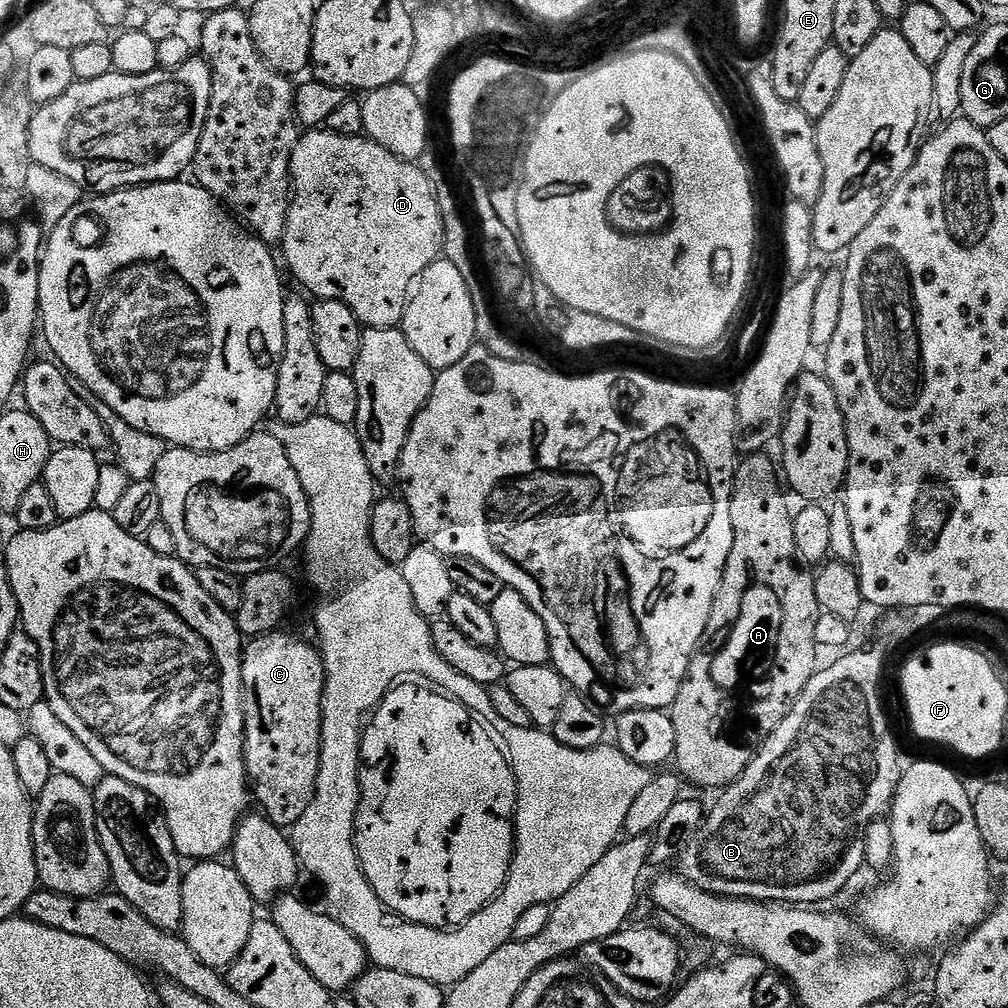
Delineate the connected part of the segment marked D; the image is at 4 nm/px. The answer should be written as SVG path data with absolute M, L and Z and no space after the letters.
M308 130L301 135L298 146L294 146L294 154L292 155L292 175L290 177L290 192L291 200L288 205L288 217L286 218L286 230L284 231L284 238L282 241L282 249L284 248L284 260L283 263L286 265L288 263L288 268L292 271L292 276L305 288L303 291L305 293L313 292L313 297L316 300L337 300L342 302L346 306L350 306L350 310L354 313L360 320L361 325L370 328L394 328L397 327L404 319L404 307L408 305L408 297L413 291L414 285L417 280L420 279L420 275L426 270L426 266L430 266L435 262L435 260L441 259L444 250L444 223L442 222L442 214L440 213L440 207L436 201L436 191L433 188L432 183L427 180L426 174L419 169L416 162L410 160L403 160L398 158L394 154L390 154L390 150L386 150L382 146L378 146L374 141L369 140L367 136L343 136L342 134L334 134L327 130Z

